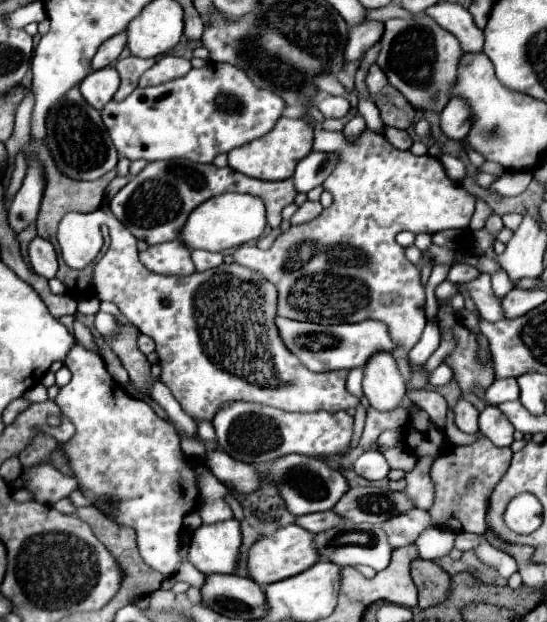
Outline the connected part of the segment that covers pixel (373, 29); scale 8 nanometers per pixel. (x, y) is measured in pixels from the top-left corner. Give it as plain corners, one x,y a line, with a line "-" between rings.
367,20
363,24
357,24
355,28
349,28
349,40
345,48
345,62
357,62
363,58
363,54
381,38
383,34
383,22

